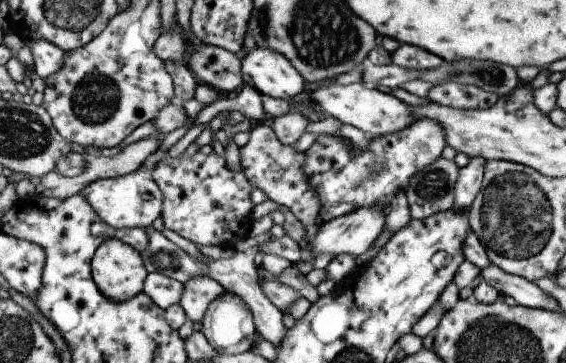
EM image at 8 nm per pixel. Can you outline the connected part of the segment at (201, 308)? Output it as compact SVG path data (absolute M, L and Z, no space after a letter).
M193 276L184 283L179 304L186 317L195 323L201 321L208 305L224 291L224 287L211 276Z

